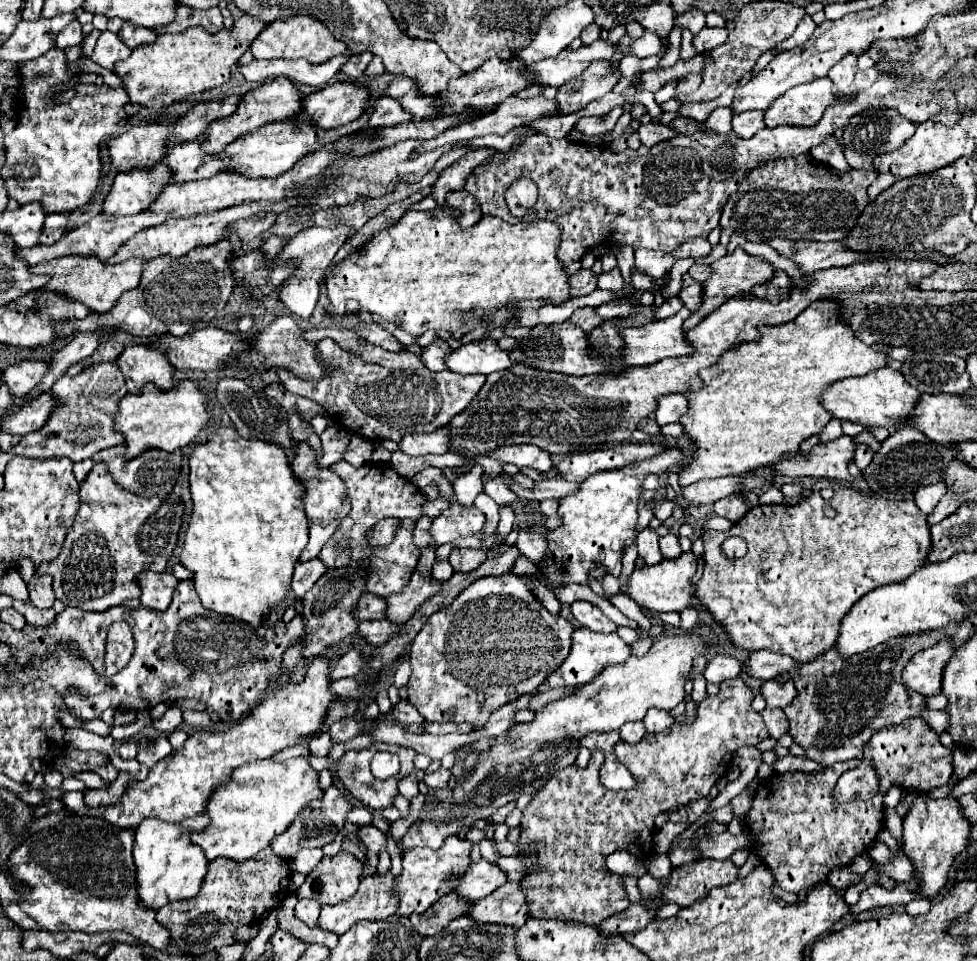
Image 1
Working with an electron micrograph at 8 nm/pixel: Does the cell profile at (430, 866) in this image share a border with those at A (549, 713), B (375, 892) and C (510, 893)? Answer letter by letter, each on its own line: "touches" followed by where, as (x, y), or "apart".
A: touches (432, 848)
B: touches (395, 881)
C: apart

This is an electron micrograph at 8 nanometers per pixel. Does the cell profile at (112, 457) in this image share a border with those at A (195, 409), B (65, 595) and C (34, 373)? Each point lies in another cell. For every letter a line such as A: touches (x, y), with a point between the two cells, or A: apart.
A: touches (144, 452)
B: touches (124, 488)
C: apart

